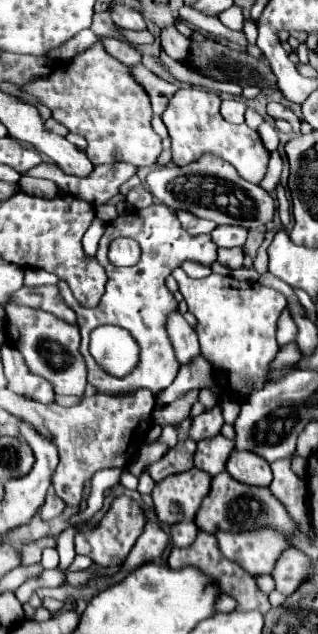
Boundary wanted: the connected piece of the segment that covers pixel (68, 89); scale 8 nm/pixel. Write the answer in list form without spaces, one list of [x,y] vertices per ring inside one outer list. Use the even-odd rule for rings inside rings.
[[[102,41],[80,51],[72,61],[50,71],[50,75],[20,85],[20,89],[38,97],[52,111],[52,119],[88,141],[86,155],[94,165],[118,163],[118,159],[148,159],[134,161],[138,167],[144,167],[154,165],[162,153],[162,139],[150,125],[152,105],[146,89],[124,63],[106,53]]]

